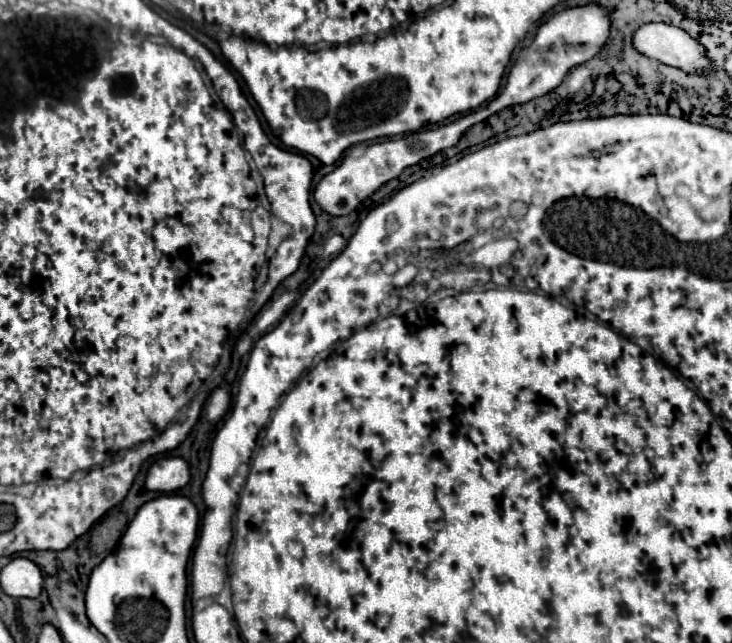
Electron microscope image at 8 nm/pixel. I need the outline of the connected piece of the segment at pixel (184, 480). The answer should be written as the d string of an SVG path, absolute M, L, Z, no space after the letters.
M163 457L147 471L145 487L157 493L171 493L189 483L189 465L181 457Z

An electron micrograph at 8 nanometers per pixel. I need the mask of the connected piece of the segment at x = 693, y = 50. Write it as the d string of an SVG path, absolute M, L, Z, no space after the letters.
M667 23L641 25L633 31L631 45L637 53L687 73L703 73L711 65L703 45L691 39L683 29Z

